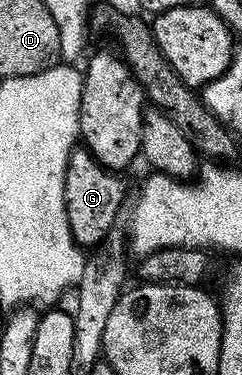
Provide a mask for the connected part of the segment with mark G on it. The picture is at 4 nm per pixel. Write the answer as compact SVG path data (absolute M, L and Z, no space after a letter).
M74 148L69 154L65 169L65 215L71 228L71 236L82 248L100 247L101 243L118 225L117 217L121 214L121 205L125 202L125 182L116 170L109 170L91 156L84 148Z

